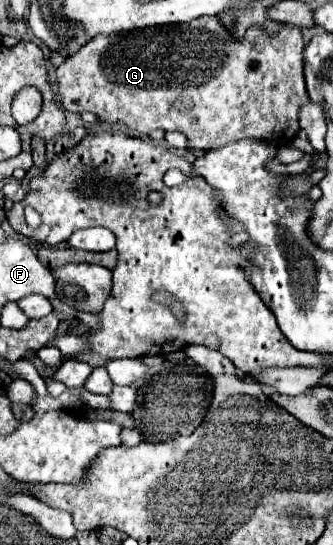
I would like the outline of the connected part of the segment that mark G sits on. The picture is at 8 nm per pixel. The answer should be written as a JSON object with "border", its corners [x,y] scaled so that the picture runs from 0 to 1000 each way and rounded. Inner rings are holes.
{"border":[[[598,31],[574,42],[550,42],[550,46],[483,46],[483,50],[441,50],[441,53],[405,53],[405,57],[381,57],[381,61],[333,61],[333,64],[297,64],[285,72],[267,75],[267,83],[249,83],[219,105],[195,108],[189,119],[171,123],[171,171],[183,174],[183,189],[201,204],[219,207],[249,207],[249,204],[273,204],[297,215],[297,222],[309,226],[369,226],[393,237],[411,237],[423,248],[441,248],[459,237],[489,237],[489,240],[538,240],[562,251],[562,270],[568,273],[640,273],[640,270],[664,270],[682,266],[694,259],[730,255],[730,251],[784,251],[832,270],[850,266],[874,266],[874,259],[886,255],[892,240],[898,240],[898,215],[892,204],[910,189],[922,189],[928,174],[916,167],[916,141],[910,141],[910,94],[916,94],[916,75],[904,64],[904,53],[886,46],[850,46],[832,61],[802,57],[784,46],[760,46],[754,53],[742,53],[730,72],[700,72],[694,61],[682,61],[682,53],[670,50],[670,42],[652,31]]]}

